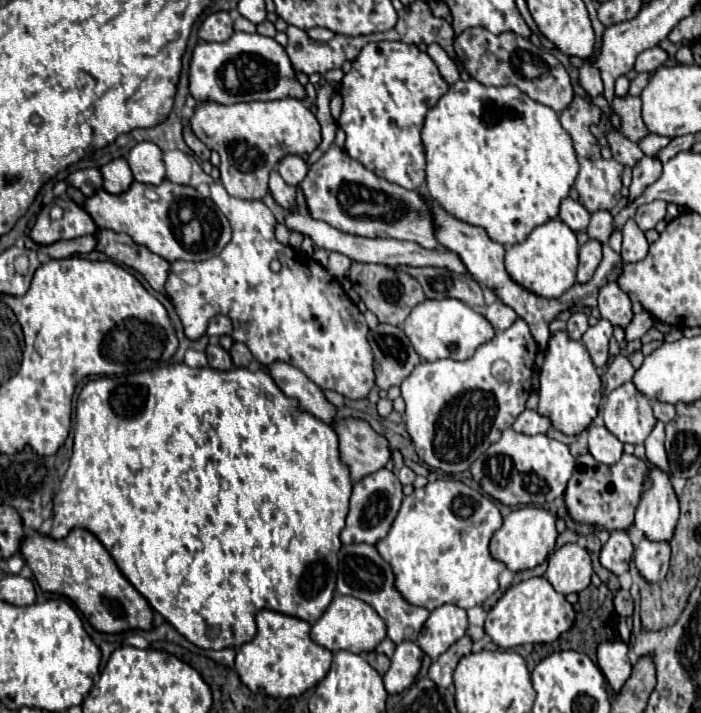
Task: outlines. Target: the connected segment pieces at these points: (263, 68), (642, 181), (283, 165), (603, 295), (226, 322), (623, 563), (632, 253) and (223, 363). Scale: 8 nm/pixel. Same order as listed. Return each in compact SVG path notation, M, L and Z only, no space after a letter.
M236 31L224 43L198 43L190 63L190 95L198 103L216 101L222 105L276 101L294 97L304 101L306 89L298 83L292 63L282 45L272 37Z
M644 157L644 159L634 167L628 203L632 203L634 199L638 199L638 195L642 195L642 191L660 177L660 173L662 173L662 163L660 163L658 159L654 159L654 157Z
M286 155L286 157L278 163L278 173L280 173L282 179L284 179L288 185L292 185L292 187L296 187L296 185L306 177L306 171L308 171L306 161L304 161L302 157L298 157L298 155Z
M606 283L600 291L600 305L598 311L602 315L602 319L610 321L612 325L620 325L626 327L632 319L632 303L628 299L628 295L624 291L620 291L620 287L616 283Z
M224 315L212 317L212 319L210 319L210 325L208 325L208 335L210 335L210 337L212 337L212 335L218 335L218 337L222 337L222 335L232 335L232 321L230 321L228 317L224 317Z
M612 531L610 539L602 545L600 563L614 575L622 575L628 571L634 555L634 545L626 531Z
M628 219L626 225L622 227L622 235L624 235L624 241L622 241L622 261L624 263L636 263L636 261L642 261L648 253L648 241L644 237L644 233L638 229L636 221L634 219Z
M210 343L208 349L206 349L206 355L208 355L208 365L212 369L220 369L220 371L230 371L234 367L230 355L226 349L222 349L218 343Z

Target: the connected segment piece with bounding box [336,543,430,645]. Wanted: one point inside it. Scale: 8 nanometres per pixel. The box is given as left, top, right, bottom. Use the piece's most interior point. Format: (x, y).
(362, 573)

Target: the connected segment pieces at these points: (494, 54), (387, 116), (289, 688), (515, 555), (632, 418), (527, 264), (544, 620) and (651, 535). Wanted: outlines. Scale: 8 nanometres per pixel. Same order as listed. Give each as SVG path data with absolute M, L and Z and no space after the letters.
M482 27L468 29L454 41L454 49L464 65L464 69L470 73L470 77L478 79L486 85L516 85L520 91L530 95L534 101L540 101L548 107L552 107L556 113L566 109L574 97L570 77L566 69L560 65L560 61L550 55L548 51L534 47L528 39L516 37L514 33L500 33L494 35Z
M400 41L368 43L350 73L344 75L340 95L344 99L338 125L346 133L346 153L378 177L404 189L422 189L426 181L426 155L420 139L422 123L430 107L448 91L448 83L428 53Z
M270 609L258 611L256 623L256 637L238 649L234 665L240 681L250 691L262 689L270 697L298 697L324 679L332 663L332 653L310 639L310 623Z
M520 507L504 519L504 525L490 539L490 555L502 561L514 573L534 569L536 565L544 563L548 553L554 549L556 537L556 517L552 513L544 511L542 507Z
M624 383L608 395L602 415L606 429L632 445L644 443L656 423L650 401L632 383Z
M552 219L536 227L524 243L512 245L506 251L506 271L508 275L522 285L526 291L532 291L546 299L558 299L576 283L576 265L578 265L578 241L576 235L566 223Z
M532 577L512 585L494 603L494 607L486 615L484 631L498 647L510 649L526 643L552 643L572 627L574 619L574 607L566 601L566 597L554 591L554 587L544 577Z
M650 467L650 479L652 487L642 495L634 525L650 541L670 541L678 523L678 499L666 473Z

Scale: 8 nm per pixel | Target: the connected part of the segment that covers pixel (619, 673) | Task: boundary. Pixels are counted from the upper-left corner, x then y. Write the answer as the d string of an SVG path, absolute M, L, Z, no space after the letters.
M608 641L598 647L598 667L614 691L620 691L630 677L632 665L628 659L628 645L622 641Z

